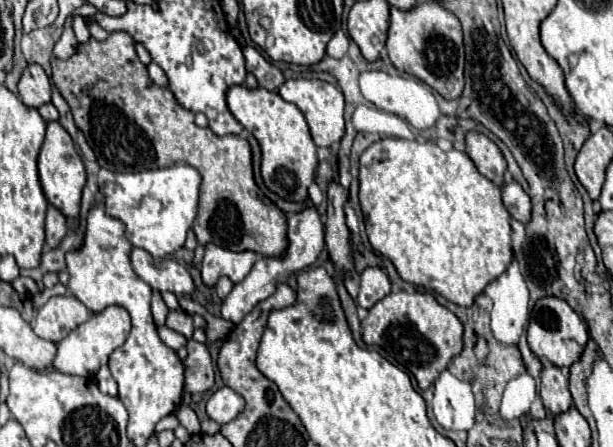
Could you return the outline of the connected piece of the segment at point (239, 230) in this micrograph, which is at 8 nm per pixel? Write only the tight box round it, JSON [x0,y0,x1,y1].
[51,33,287,255]

